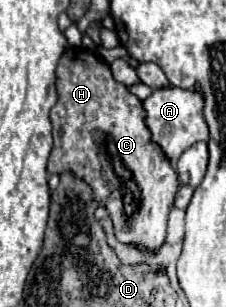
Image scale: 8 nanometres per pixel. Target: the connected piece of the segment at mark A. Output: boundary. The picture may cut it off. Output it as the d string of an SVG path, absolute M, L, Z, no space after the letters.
M165 88L165 90L155 90L145 102L147 110L147 124L153 134L153 142L157 142L167 158L175 164L179 156L193 146L199 140L209 140L209 128L205 128L205 118L201 116L203 100L199 92L185 92L183 88Z

